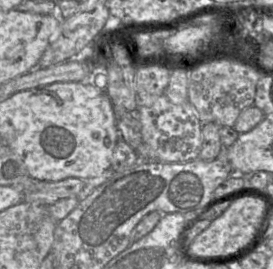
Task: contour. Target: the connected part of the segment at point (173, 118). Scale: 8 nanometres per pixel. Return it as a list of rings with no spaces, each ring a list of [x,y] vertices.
[[[162,95],[152,106],[138,107],[137,116],[142,127],[142,143],[134,150],[141,161],[188,162],[198,159],[203,124],[189,101],[175,105]]]

